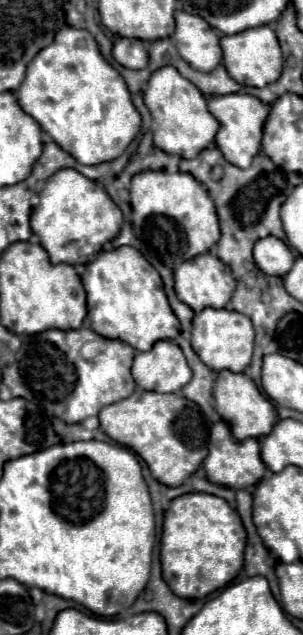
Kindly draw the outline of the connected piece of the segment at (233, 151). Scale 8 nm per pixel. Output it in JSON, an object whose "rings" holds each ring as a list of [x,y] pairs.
{"rings":[[[230,93],[208,99],[208,111],[220,121],[220,129],[216,133],[216,145],[226,157],[228,163],[236,167],[248,167],[252,159],[260,153],[260,137],[264,129],[264,121],[268,117],[268,105],[248,93]]]}

